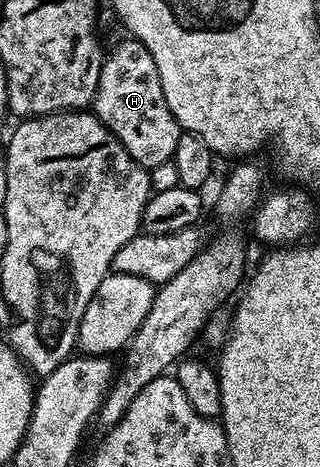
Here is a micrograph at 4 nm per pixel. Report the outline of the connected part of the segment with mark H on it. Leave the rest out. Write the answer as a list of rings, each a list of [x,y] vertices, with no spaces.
[[[128,36],[125,39],[125,42],[118,43],[109,54],[107,51],[103,55],[96,98],[92,101],[90,110],[99,122],[106,124],[106,128],[110,128],[110,132],[114,132],[114,136],[122,144],[122,148],[126,148],[126,152],[130,152],[130,156],[135,162],[142,164],[145,168],[151,168],[172,160],[172,153],[182,131],[166,104],[166,96],[162,96],[162,84],[158,76],[158,68],[154,68],[154,56],[150,56],[147,48],[135,38]]]

